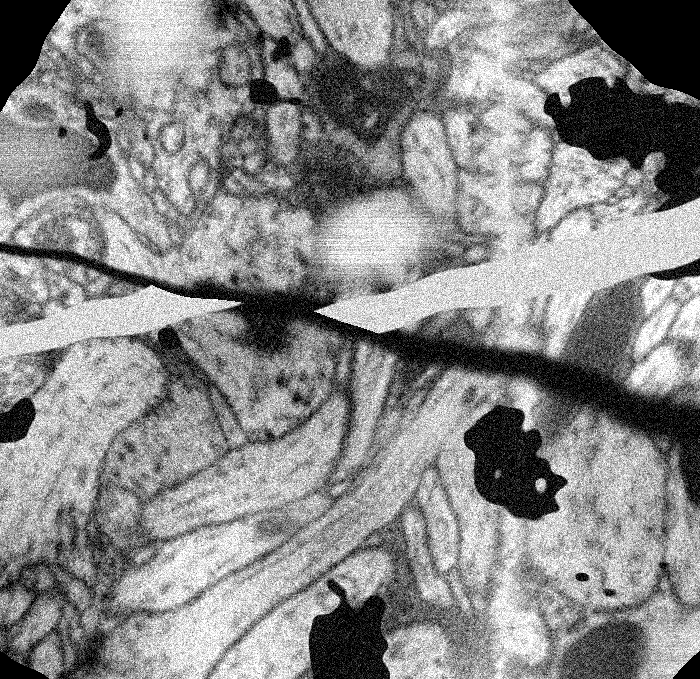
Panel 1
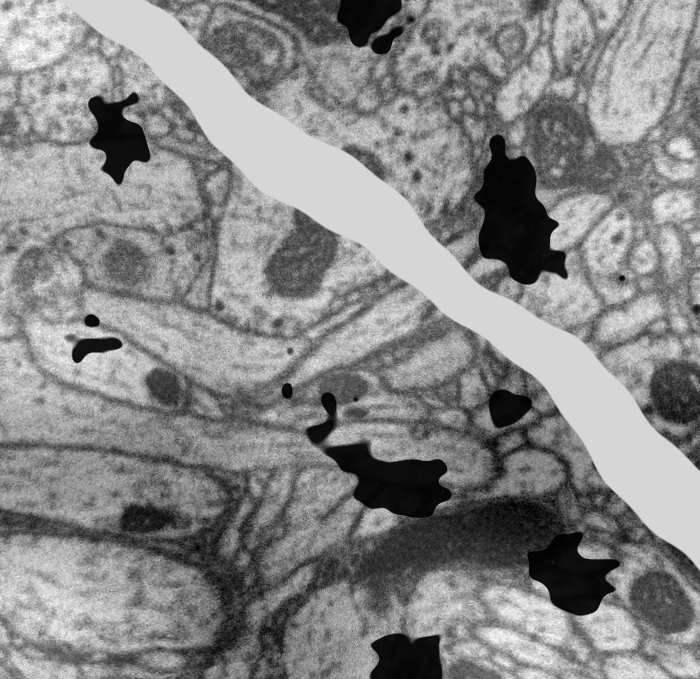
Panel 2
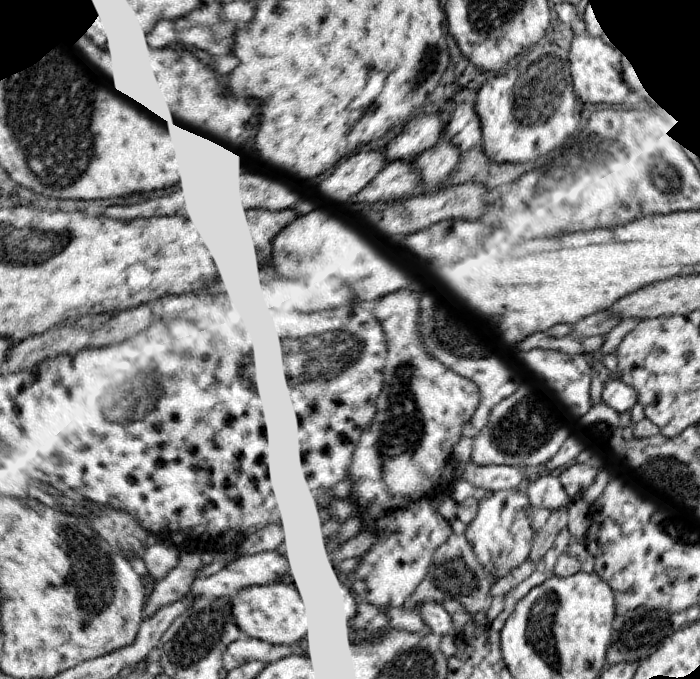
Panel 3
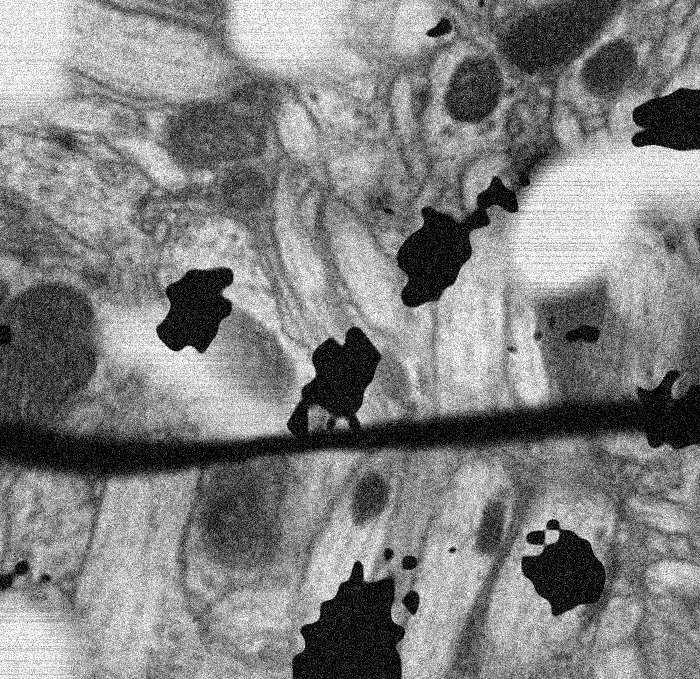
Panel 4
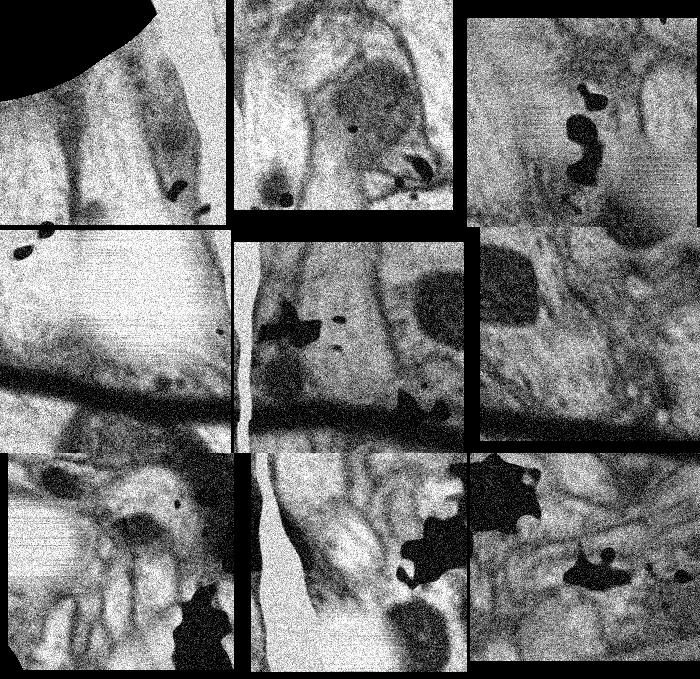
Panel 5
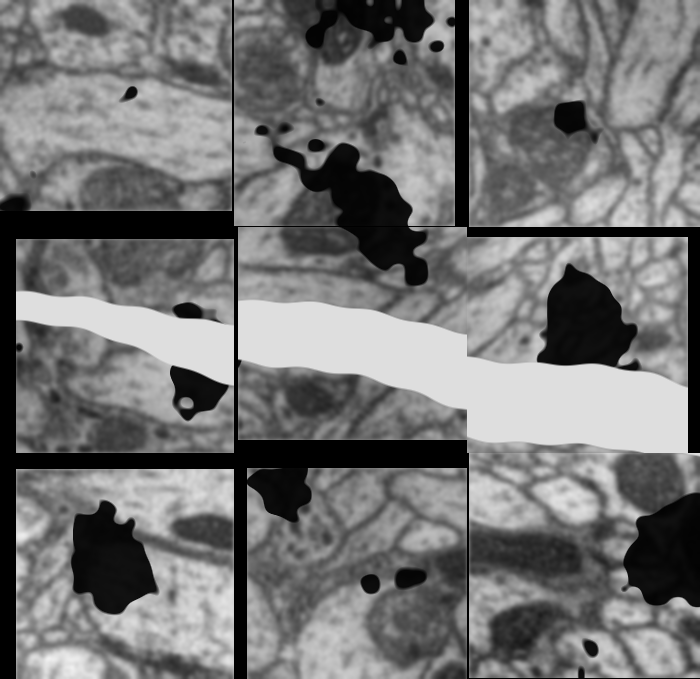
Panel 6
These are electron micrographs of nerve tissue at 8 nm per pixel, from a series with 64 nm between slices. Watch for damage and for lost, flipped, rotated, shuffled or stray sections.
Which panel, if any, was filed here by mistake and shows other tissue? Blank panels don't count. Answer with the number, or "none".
3

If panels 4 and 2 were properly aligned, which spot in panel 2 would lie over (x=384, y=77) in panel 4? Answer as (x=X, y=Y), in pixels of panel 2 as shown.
(x=673, y=279)

